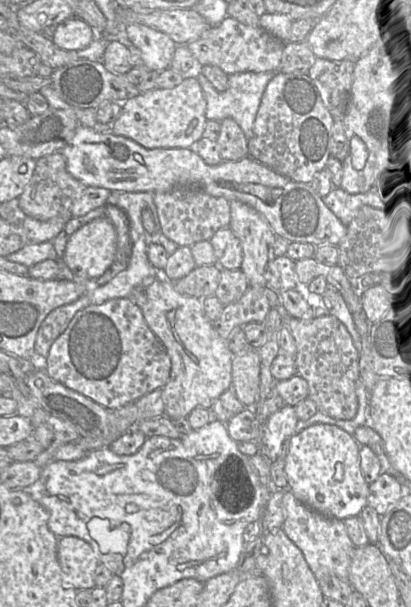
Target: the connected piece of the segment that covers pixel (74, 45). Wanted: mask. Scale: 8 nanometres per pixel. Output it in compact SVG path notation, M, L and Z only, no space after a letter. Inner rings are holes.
M72 17L56 26L52 41L64 50L86 48L94 38L94 30L84 20Z

